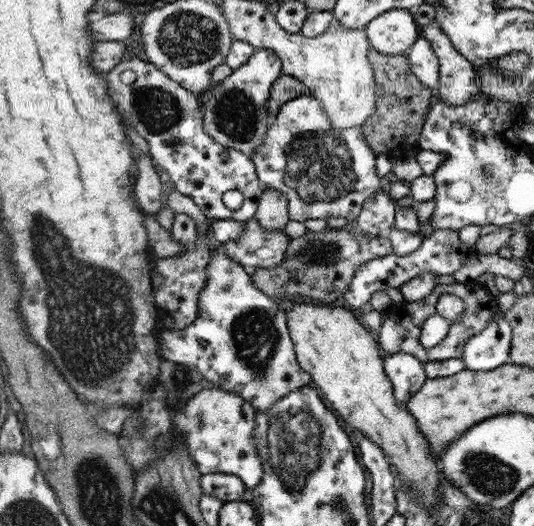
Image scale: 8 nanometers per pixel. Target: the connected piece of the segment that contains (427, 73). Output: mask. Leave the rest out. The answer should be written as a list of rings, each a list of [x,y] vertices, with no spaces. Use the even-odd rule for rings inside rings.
[[[420,34],[405,55],[417,79],[420,79],[427,87],[436,90],[439,85],[439,61],[425,36]]]

